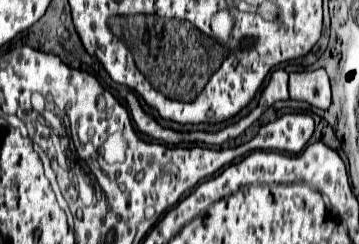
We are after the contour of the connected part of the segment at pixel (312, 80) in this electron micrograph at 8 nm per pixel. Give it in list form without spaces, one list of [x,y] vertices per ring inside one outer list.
[[[321,68],[311,72],[293,72],[289,76],[289,94],[293,100],[327,110],[331,106],[331,86],[327,72]]]

